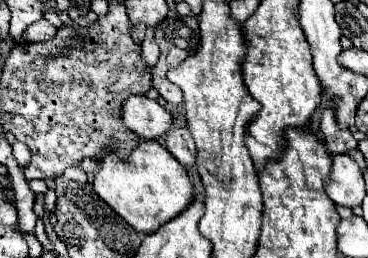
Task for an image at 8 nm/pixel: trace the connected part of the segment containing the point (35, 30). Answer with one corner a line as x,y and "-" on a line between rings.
38,20
32,26
28,26
28,30
24,32
24,40
28,42
44,42
50,40
56,34
56,26
52,26
48,20

